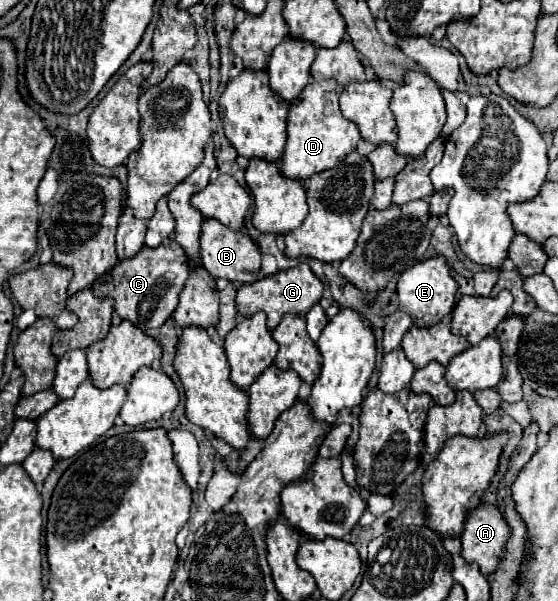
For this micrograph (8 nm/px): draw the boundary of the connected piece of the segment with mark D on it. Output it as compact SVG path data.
M334 79L312 81L298 99L290 103L288 111L288 141L282 155L282 173L290 179L308 179L314 173L320 173L332 163L338 163L348 151L356 147L360 131L356 123L348 121L338 105L338 85Z

